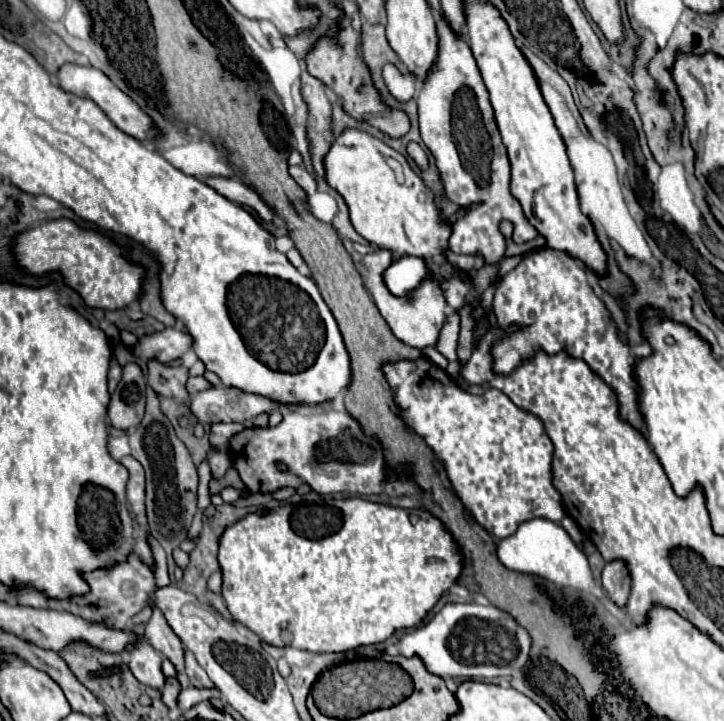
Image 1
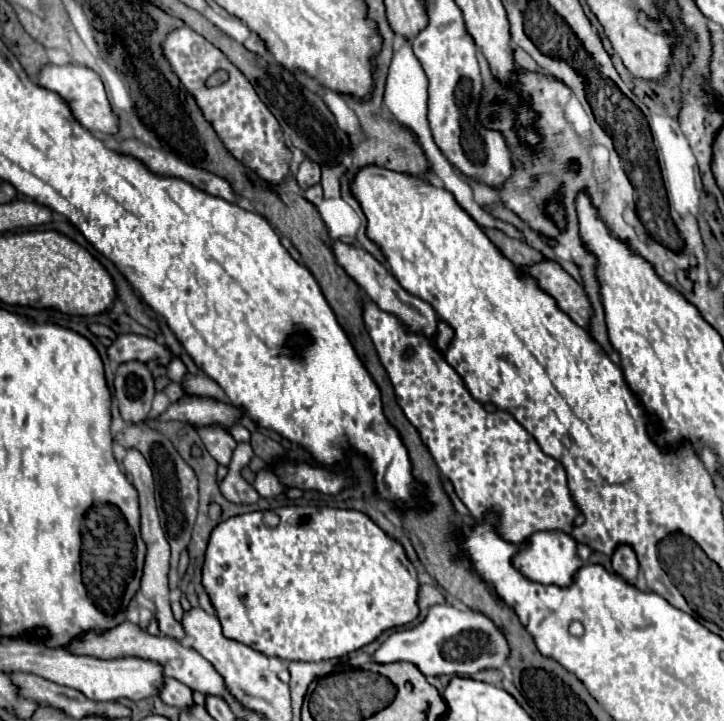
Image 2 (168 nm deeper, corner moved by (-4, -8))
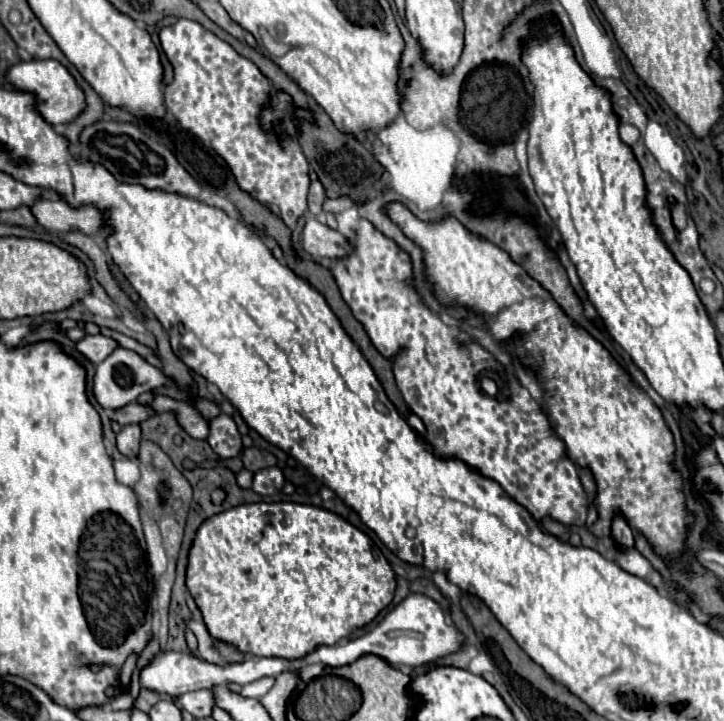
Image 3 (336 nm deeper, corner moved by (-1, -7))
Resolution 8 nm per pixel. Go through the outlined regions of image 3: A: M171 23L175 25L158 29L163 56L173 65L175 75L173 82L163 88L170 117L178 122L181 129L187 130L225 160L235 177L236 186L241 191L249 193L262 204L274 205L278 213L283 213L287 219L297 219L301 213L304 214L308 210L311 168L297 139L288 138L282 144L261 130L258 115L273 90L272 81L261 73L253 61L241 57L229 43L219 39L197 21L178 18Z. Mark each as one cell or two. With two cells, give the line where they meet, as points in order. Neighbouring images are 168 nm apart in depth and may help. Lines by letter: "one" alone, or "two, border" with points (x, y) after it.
A: one

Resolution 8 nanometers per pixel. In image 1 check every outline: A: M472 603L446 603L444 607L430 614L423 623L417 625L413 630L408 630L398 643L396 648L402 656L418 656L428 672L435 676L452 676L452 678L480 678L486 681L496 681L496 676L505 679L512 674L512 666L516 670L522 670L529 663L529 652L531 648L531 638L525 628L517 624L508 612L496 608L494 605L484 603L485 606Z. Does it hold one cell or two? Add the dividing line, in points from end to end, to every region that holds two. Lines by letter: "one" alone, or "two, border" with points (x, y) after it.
A: one

